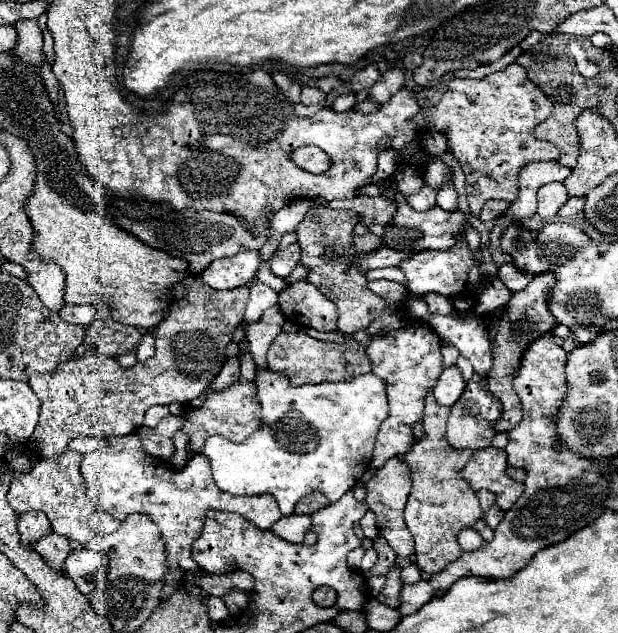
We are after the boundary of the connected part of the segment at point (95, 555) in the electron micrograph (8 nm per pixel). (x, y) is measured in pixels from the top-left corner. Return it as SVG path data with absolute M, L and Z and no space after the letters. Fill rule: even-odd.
M71 550L65 560L65 572L75 582L77 590L87 598L95 590L95 586L107 580L109 558L105 554L93 550Z

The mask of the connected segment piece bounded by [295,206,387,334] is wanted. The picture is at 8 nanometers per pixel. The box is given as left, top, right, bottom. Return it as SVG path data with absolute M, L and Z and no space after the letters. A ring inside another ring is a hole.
M313 206L295 230L301 246L301 264L309 268L307 280L313 282L337 306L339 310L337 328L343 334L355 334L357 330L365 330L387 308L385 300L369 290L363 272L351 268L351 256L355 256L355 250L351 248L351 232L357 224L359 214L355 212Z

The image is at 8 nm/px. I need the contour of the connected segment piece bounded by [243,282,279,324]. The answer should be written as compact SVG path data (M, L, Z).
M253 282L251 284L251 298L249 298L247 310L243 314L243 324L257 322L267 308L277 304L277 296L279 294L275 290L271 290L269 286L265 286L261 282Z

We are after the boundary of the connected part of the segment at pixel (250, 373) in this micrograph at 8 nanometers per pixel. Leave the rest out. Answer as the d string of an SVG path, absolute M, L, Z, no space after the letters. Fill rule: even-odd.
M245 352L241 356L241 382L251 382L255 378L255 362L253 362L253 356L249 352Z

